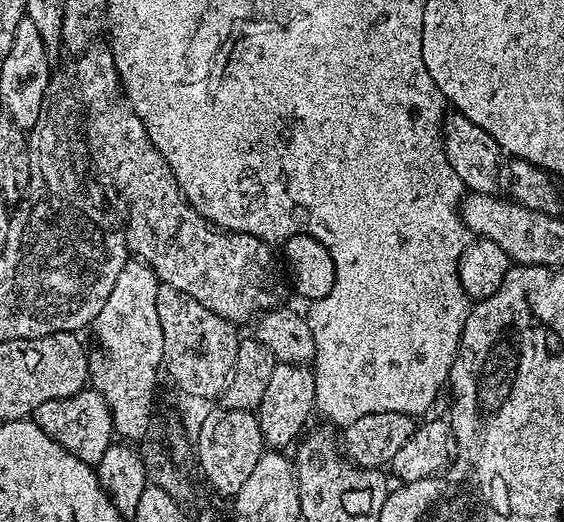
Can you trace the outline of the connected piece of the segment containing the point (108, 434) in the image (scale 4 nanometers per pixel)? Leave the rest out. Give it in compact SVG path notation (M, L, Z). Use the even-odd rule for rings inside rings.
M92 386L71 394L71 398L51 398L51 402L43 402L43 406L36 408L31 418L39 426L39 430L59 442L59 446L75 454L75 458L94 466L115 442L111 410L103 394Z

